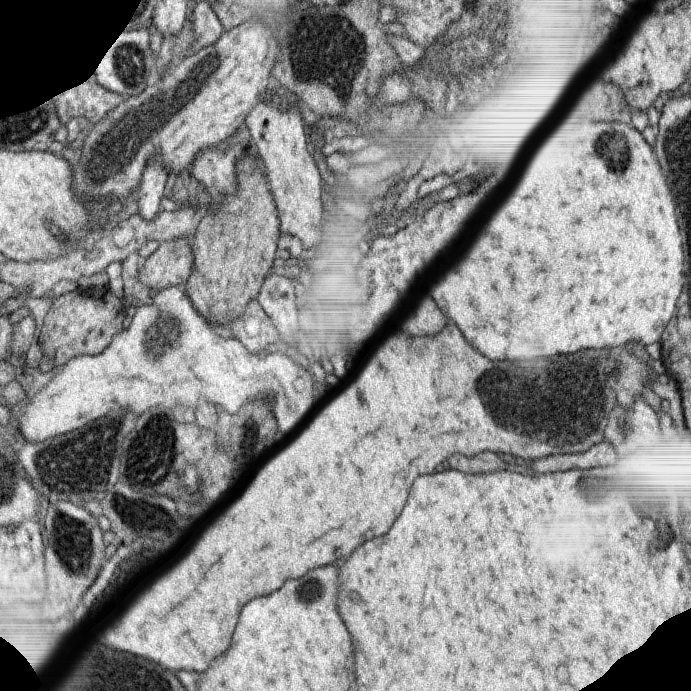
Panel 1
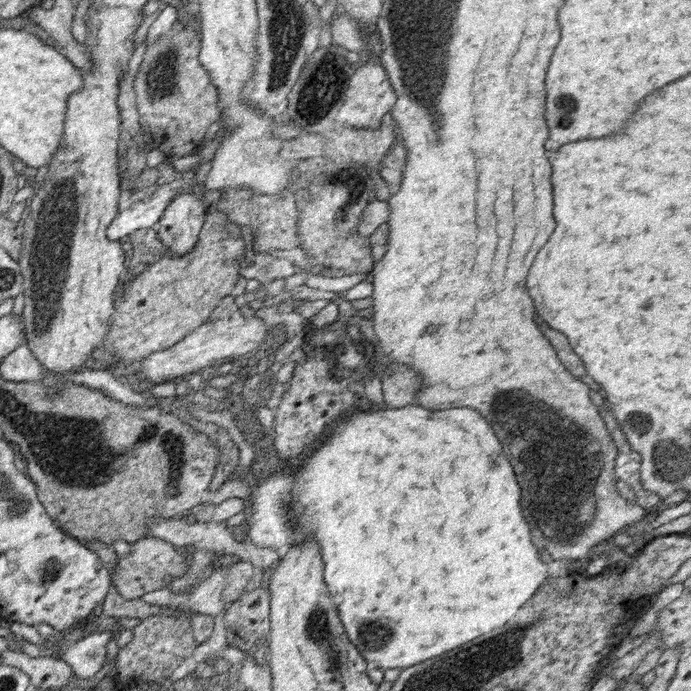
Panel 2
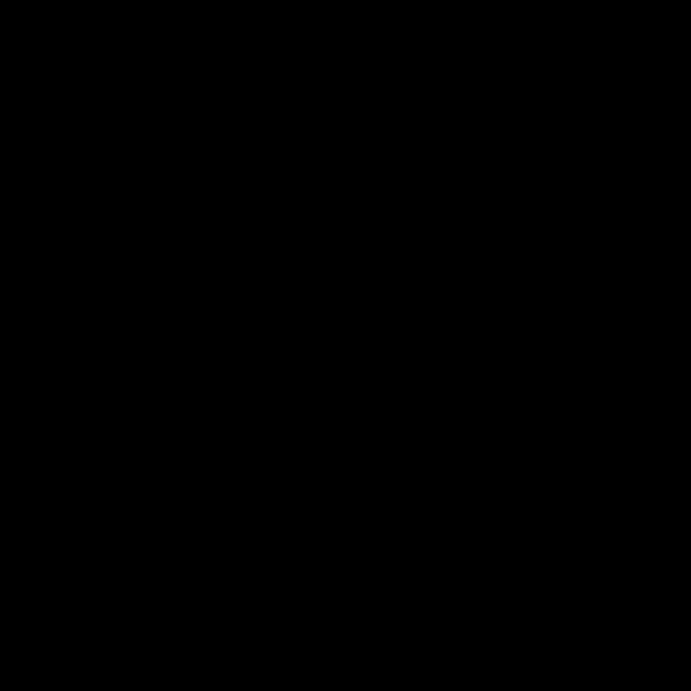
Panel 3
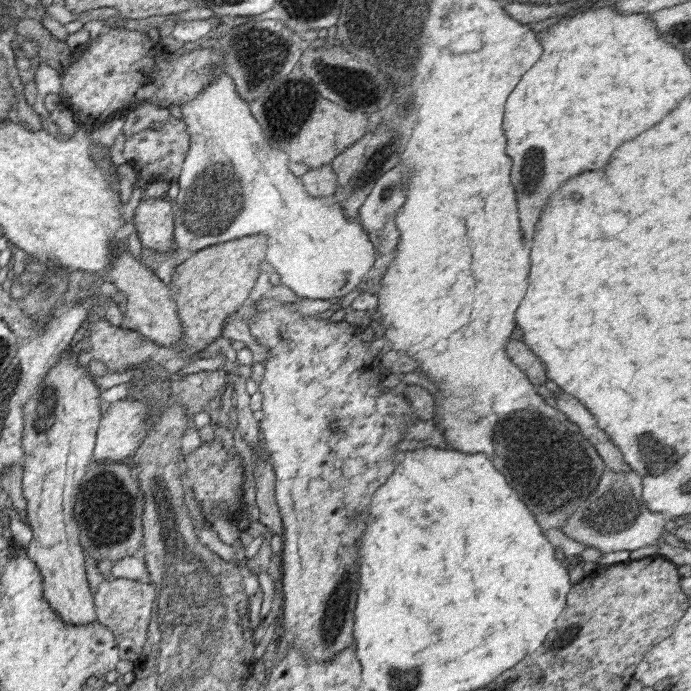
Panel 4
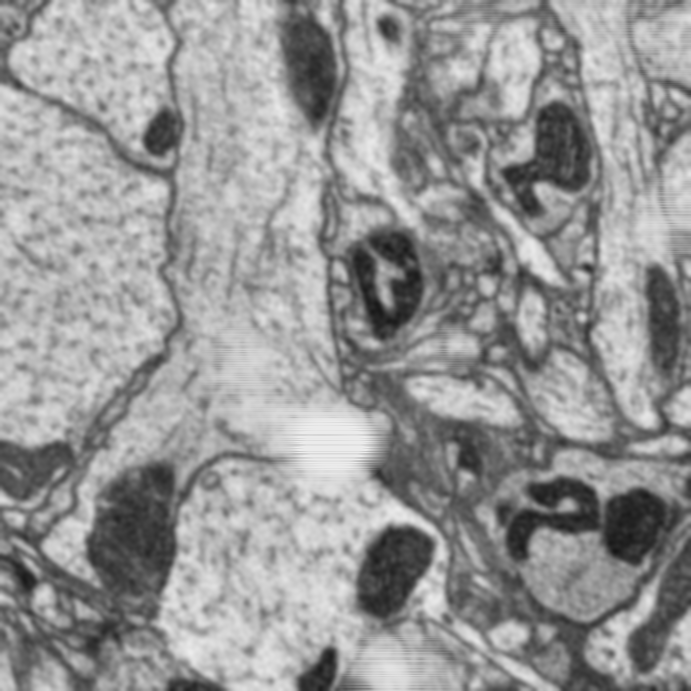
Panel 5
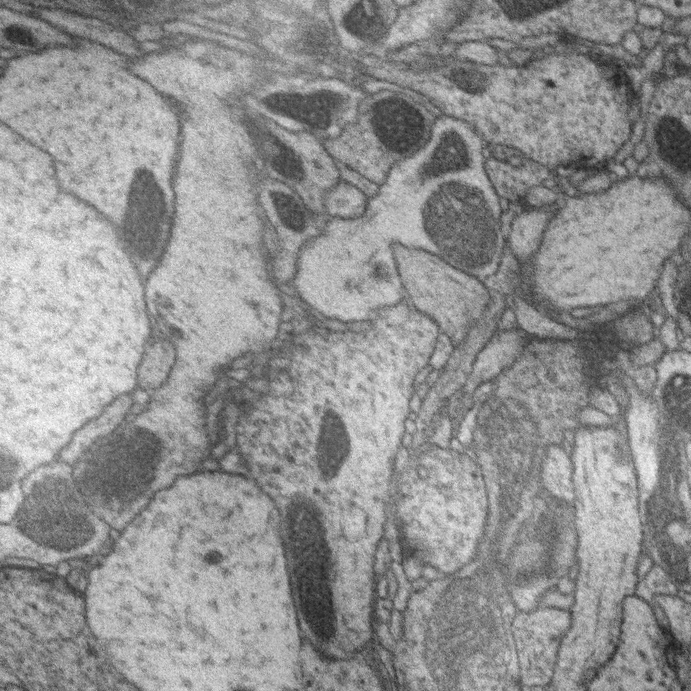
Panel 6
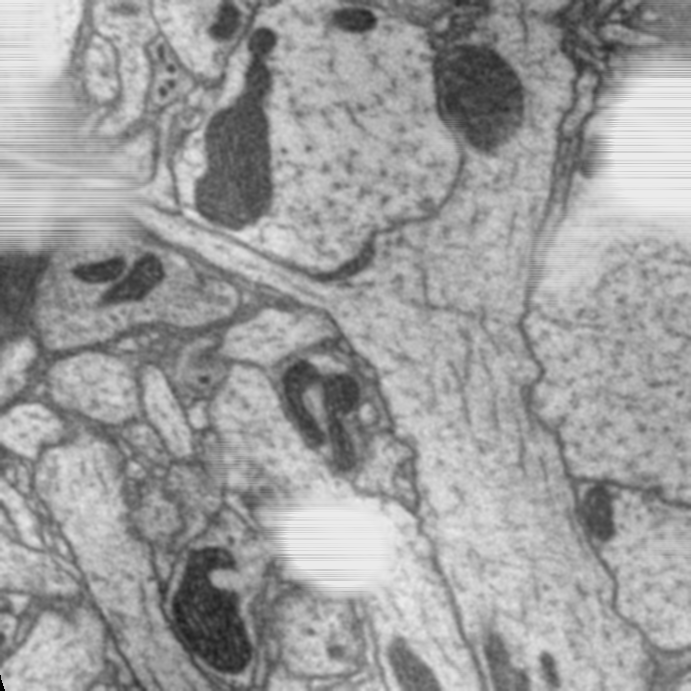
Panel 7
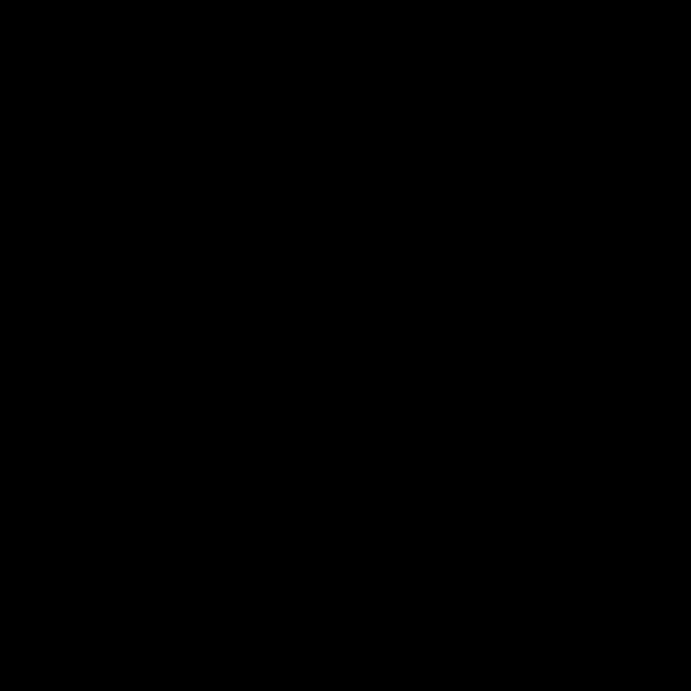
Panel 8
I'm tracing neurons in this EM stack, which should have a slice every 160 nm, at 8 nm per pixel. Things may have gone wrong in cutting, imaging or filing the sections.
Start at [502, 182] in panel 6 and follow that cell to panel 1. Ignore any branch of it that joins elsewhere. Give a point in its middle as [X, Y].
[80, 322]

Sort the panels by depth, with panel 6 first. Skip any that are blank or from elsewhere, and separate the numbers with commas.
6, 4, 1, 2, 5, 7

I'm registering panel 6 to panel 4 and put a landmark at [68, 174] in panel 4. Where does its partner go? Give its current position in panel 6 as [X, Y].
[618, 212]

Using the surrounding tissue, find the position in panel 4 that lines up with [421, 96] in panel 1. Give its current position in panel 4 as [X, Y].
[184, 561]

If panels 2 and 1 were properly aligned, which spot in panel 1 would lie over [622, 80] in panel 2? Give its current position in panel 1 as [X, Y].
[299, 666]

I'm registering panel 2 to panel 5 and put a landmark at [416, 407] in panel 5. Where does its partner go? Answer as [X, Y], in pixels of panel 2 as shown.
[276, 351]

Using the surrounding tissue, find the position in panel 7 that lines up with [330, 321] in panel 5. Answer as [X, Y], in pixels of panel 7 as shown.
[385, 384]

